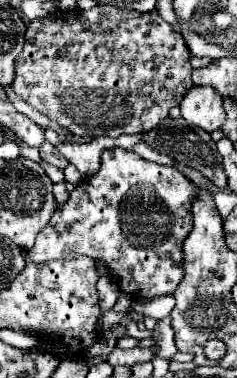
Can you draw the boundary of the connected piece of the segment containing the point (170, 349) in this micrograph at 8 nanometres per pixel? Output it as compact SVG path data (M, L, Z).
M170 317L162 319L156 323L154 331L152 331L152 341L154 341L154 355L162 357L166 361L172 361L172 357L178 353L176 343L174 343L174 333L172 333L172 325L170 325Z

